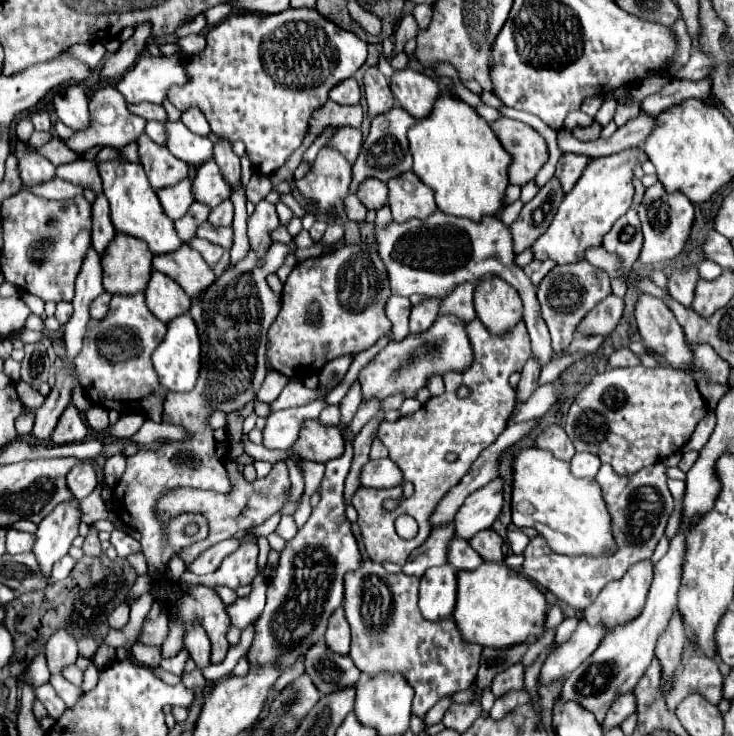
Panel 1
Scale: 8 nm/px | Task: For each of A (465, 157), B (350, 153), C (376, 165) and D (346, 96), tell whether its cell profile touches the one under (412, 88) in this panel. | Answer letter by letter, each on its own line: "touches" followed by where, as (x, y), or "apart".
A: touches (432, 106)
B: apart
C: touches (406, 111)
D: apart

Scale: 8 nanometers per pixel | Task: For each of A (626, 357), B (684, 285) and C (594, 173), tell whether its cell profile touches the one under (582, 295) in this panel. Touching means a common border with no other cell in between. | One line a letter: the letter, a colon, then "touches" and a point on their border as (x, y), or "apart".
A: apart
B: apart
C: touches (569, 263)

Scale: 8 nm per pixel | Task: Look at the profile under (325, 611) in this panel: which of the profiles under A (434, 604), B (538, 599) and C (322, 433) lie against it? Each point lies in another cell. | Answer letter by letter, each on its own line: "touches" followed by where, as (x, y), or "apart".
A: apart
B: apart
C: touches (339, 455)

